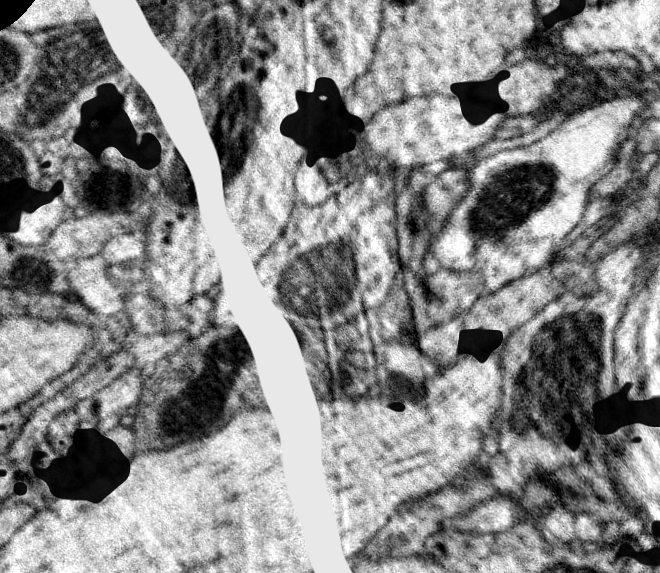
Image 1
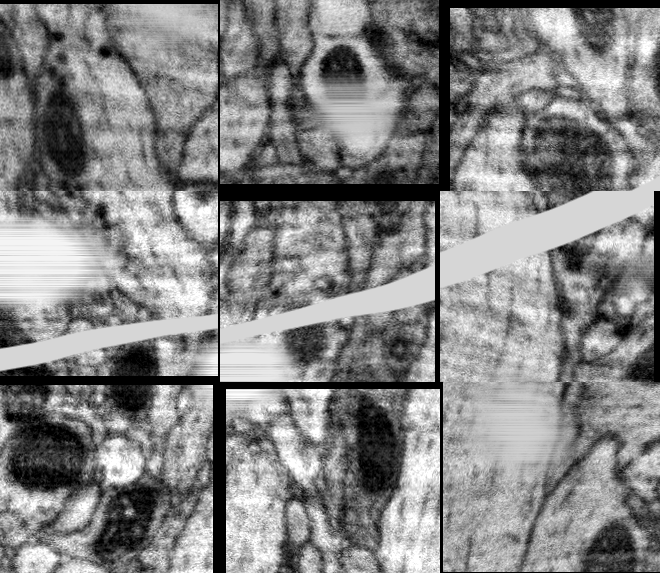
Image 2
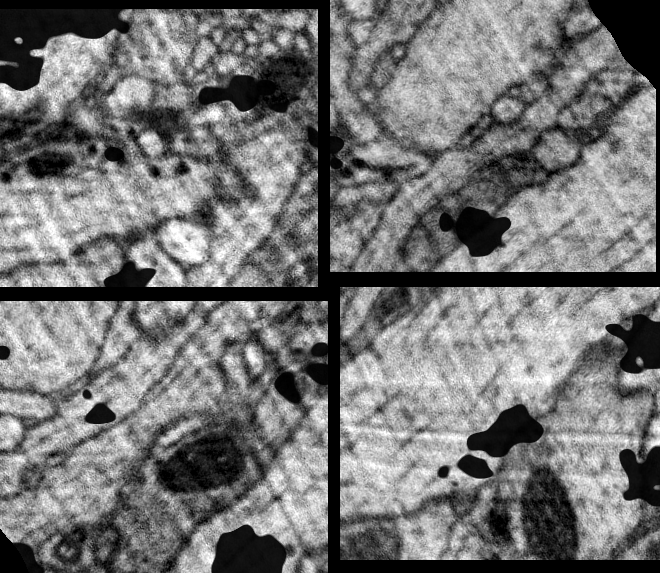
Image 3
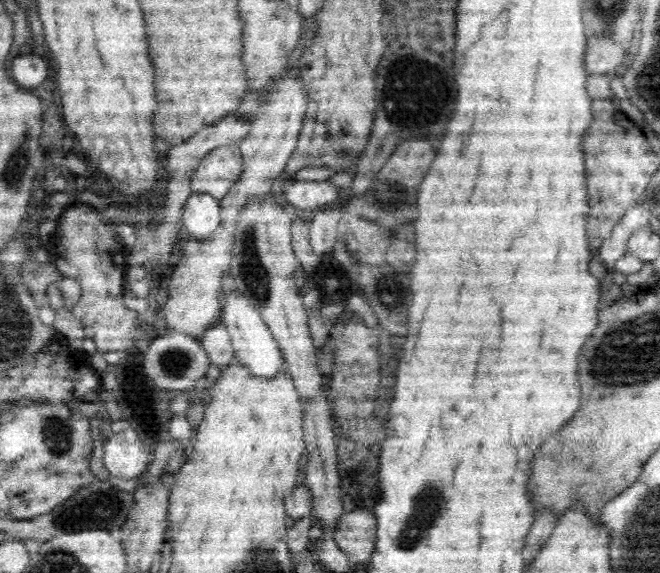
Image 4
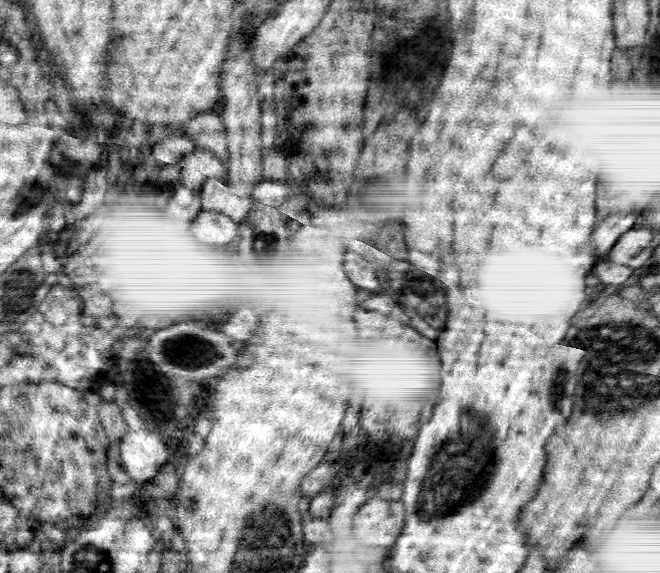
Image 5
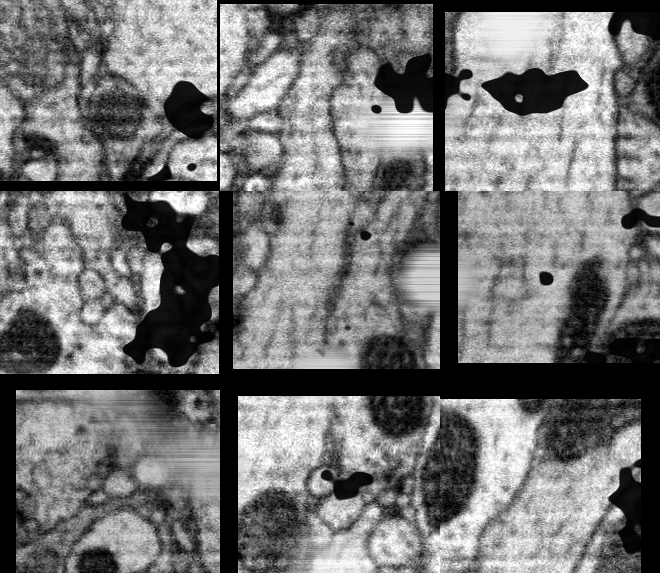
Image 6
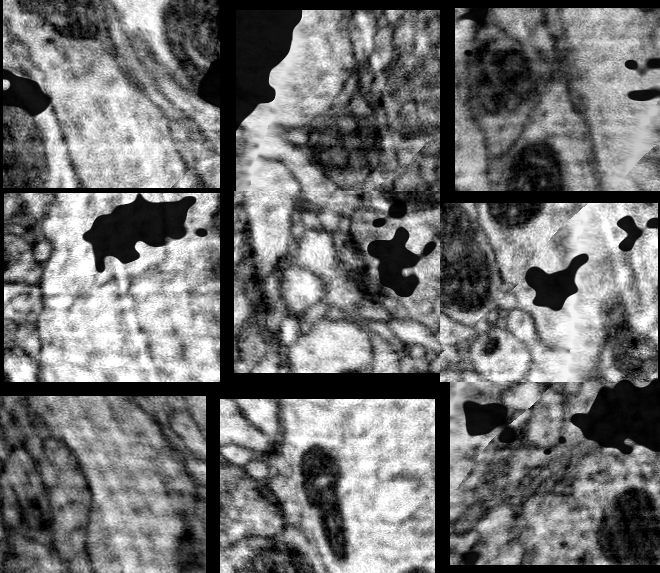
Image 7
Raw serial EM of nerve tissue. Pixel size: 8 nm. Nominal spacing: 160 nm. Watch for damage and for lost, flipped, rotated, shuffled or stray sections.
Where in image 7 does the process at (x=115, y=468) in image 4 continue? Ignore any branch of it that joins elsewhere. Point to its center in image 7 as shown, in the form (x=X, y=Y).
(x=299, y=286)

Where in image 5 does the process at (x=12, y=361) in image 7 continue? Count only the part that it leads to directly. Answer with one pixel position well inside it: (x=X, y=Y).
(x=633, y=248)

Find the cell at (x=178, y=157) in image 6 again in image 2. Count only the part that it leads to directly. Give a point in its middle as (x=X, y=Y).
(x=230, y=128)

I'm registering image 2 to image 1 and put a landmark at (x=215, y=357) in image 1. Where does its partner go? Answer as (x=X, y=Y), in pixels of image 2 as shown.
(x=347, y=422)

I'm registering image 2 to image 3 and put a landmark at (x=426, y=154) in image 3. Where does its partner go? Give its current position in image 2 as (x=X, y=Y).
(x=302, y=439)

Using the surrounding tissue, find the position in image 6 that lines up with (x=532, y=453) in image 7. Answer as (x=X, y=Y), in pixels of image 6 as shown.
(x=130, y=241)

